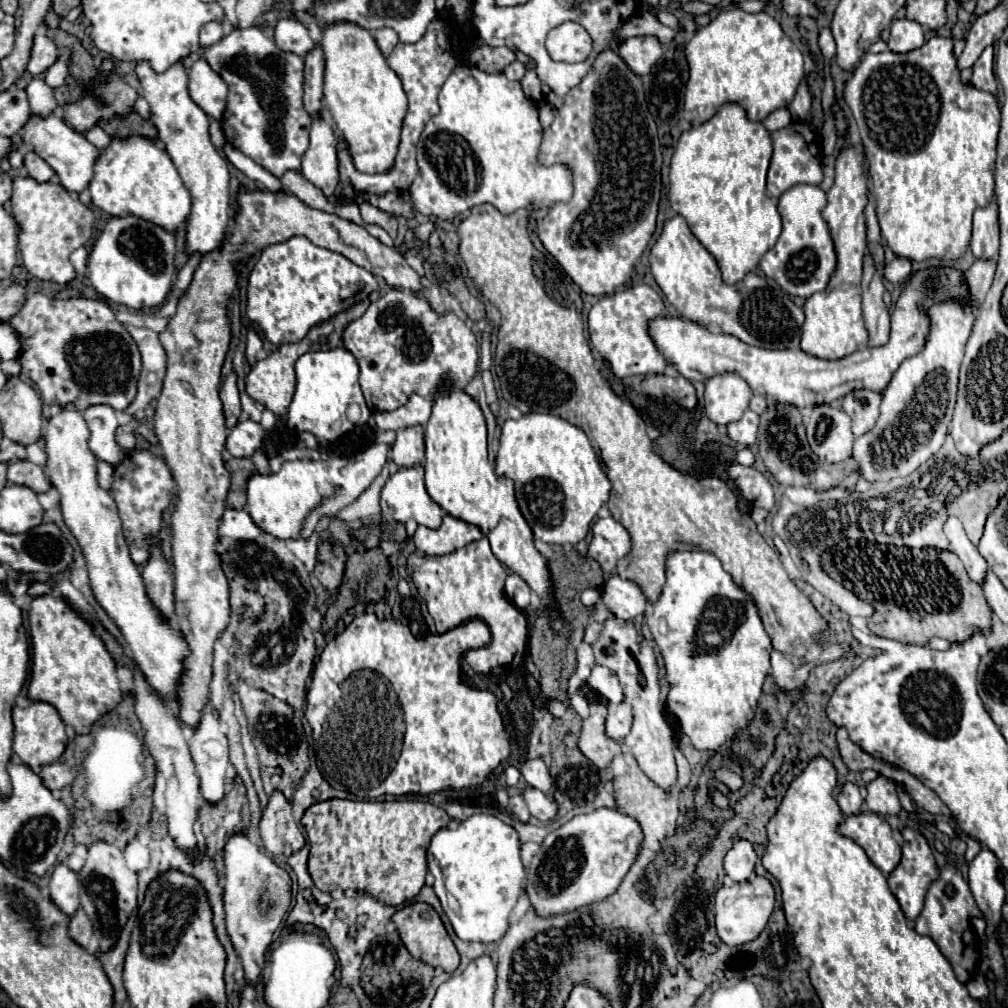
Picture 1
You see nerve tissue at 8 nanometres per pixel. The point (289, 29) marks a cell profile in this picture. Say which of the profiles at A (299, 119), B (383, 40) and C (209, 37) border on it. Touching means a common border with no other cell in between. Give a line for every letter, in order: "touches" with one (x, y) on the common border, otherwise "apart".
A: touches (284, 49)
B: apart
C: apart

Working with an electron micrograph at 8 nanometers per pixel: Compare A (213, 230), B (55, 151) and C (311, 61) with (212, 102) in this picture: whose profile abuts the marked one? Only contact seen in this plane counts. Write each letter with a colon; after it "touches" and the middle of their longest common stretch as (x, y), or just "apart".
A: touches (192, 99)
B: apart
C: apart

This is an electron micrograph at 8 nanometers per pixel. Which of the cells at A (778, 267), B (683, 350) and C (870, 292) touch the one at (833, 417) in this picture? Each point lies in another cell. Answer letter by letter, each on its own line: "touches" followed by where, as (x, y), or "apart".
A: apart
B: touches (821, 403)
C: apart

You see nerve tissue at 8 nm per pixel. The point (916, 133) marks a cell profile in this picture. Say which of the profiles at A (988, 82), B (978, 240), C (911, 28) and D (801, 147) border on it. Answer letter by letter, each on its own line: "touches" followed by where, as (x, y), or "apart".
A: touches (983, 90)
B: touches (972, 220)
C: touches (906, 51)
D: apart

